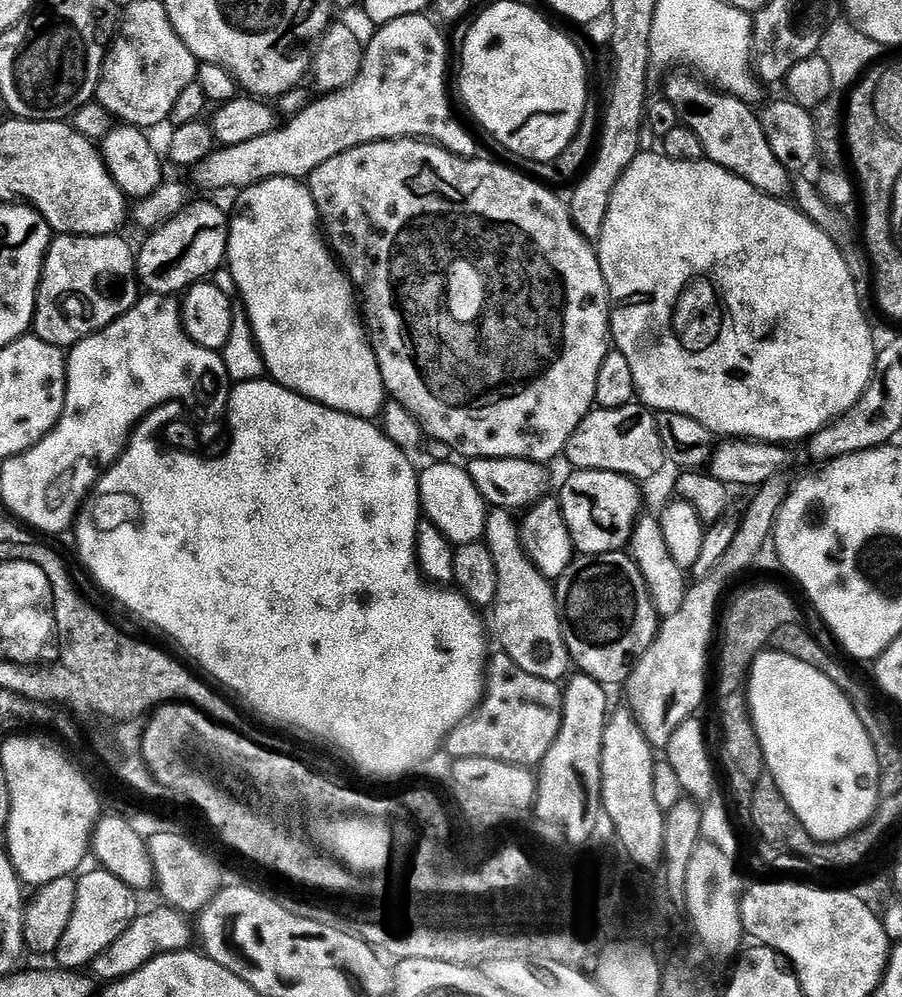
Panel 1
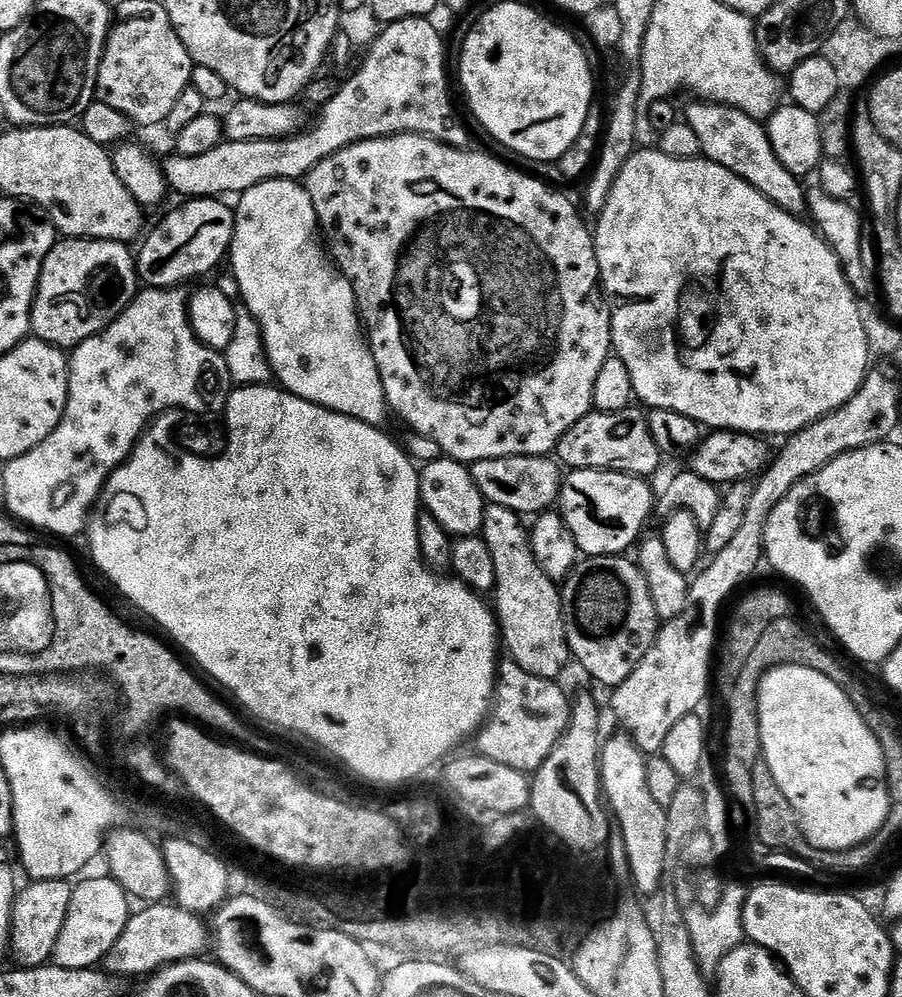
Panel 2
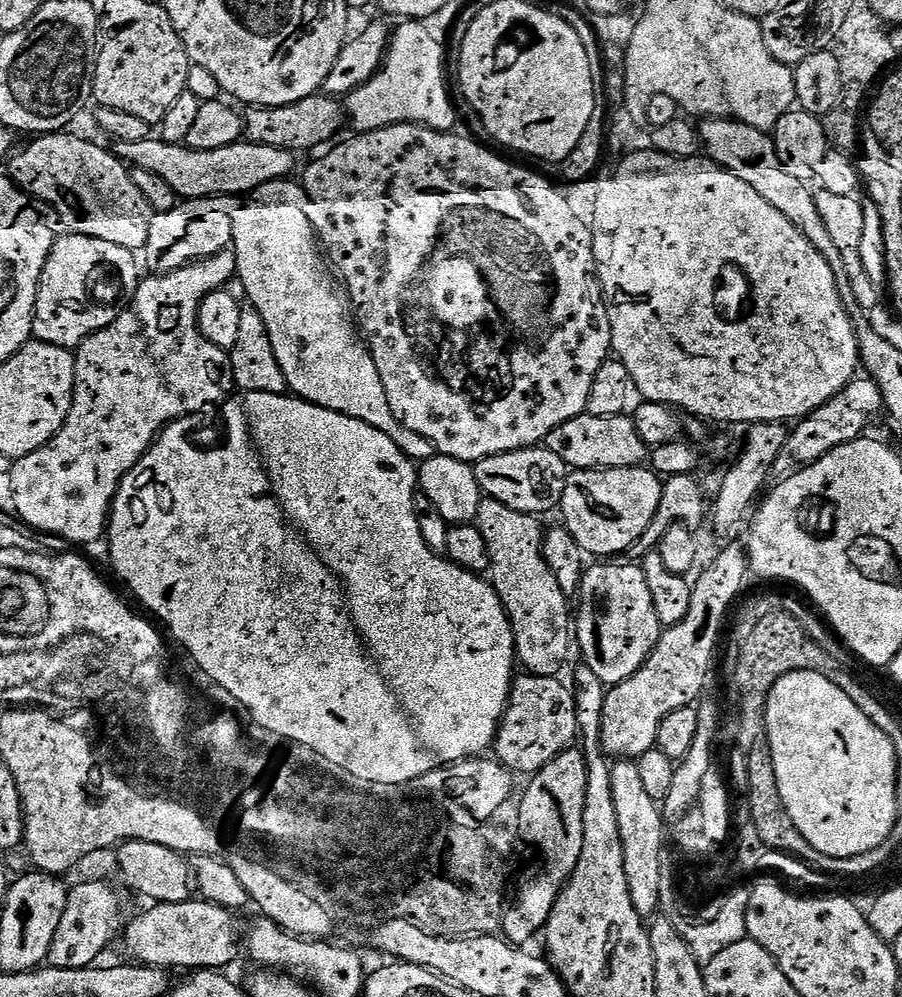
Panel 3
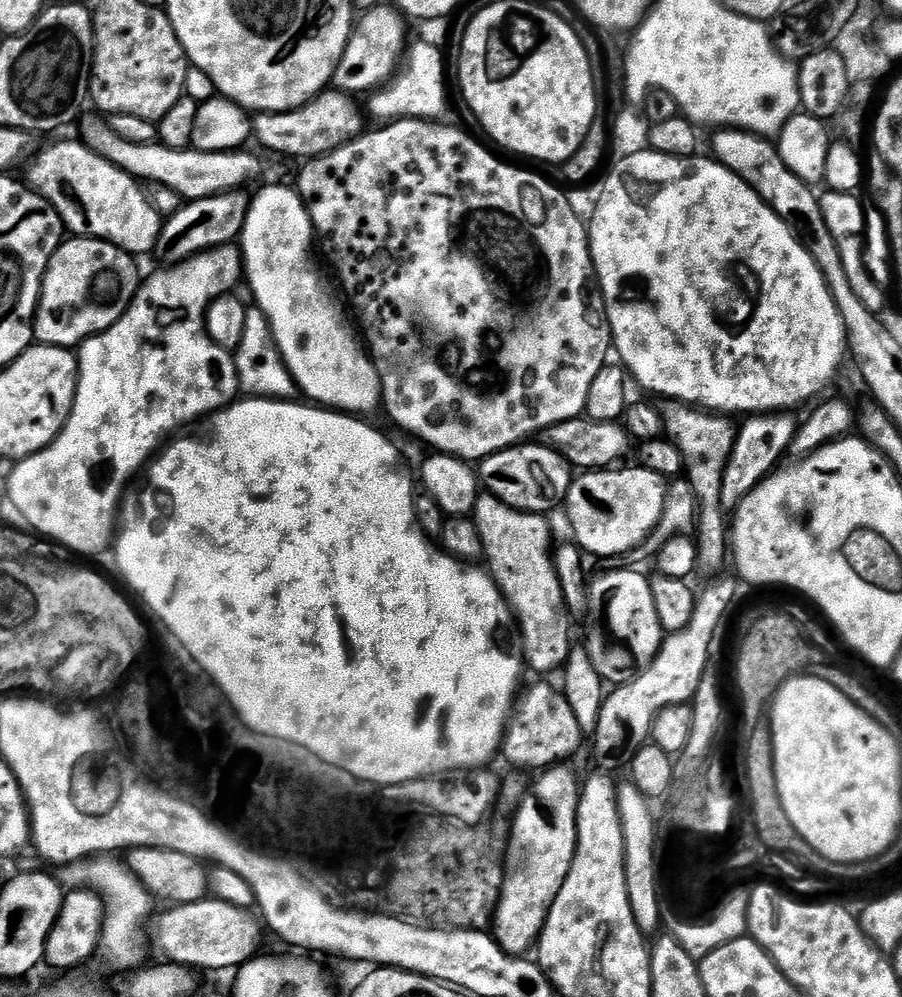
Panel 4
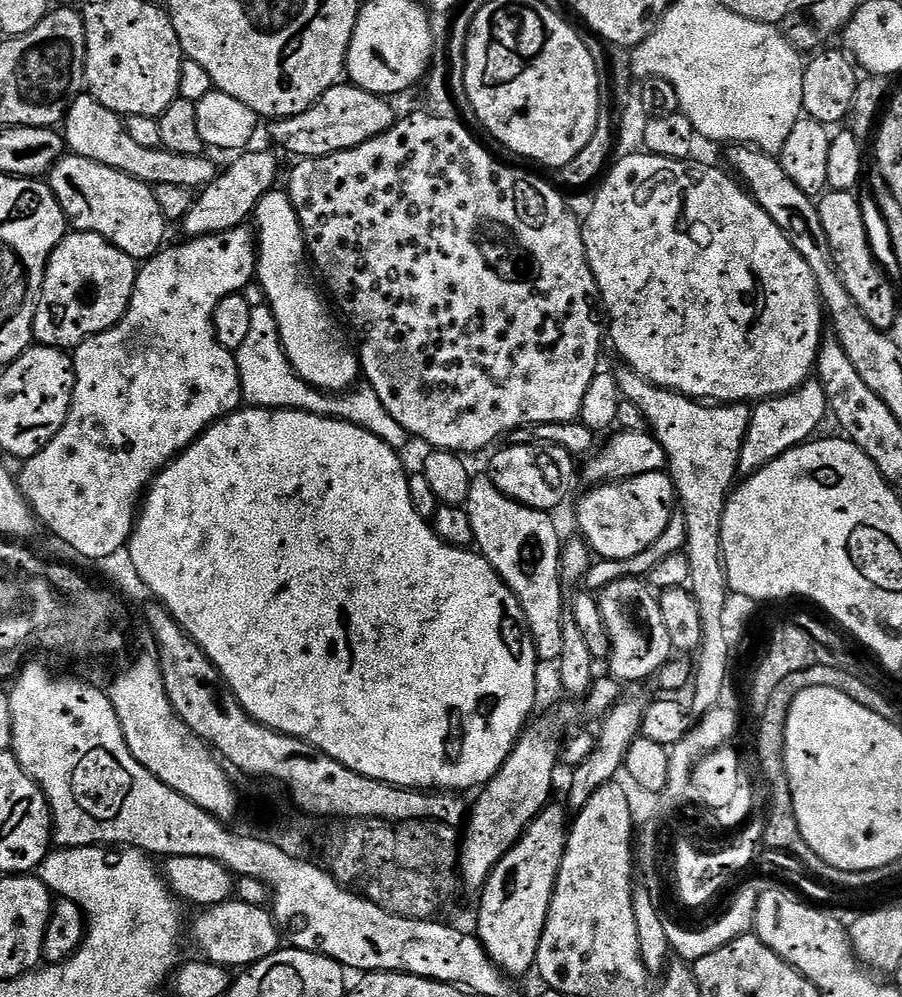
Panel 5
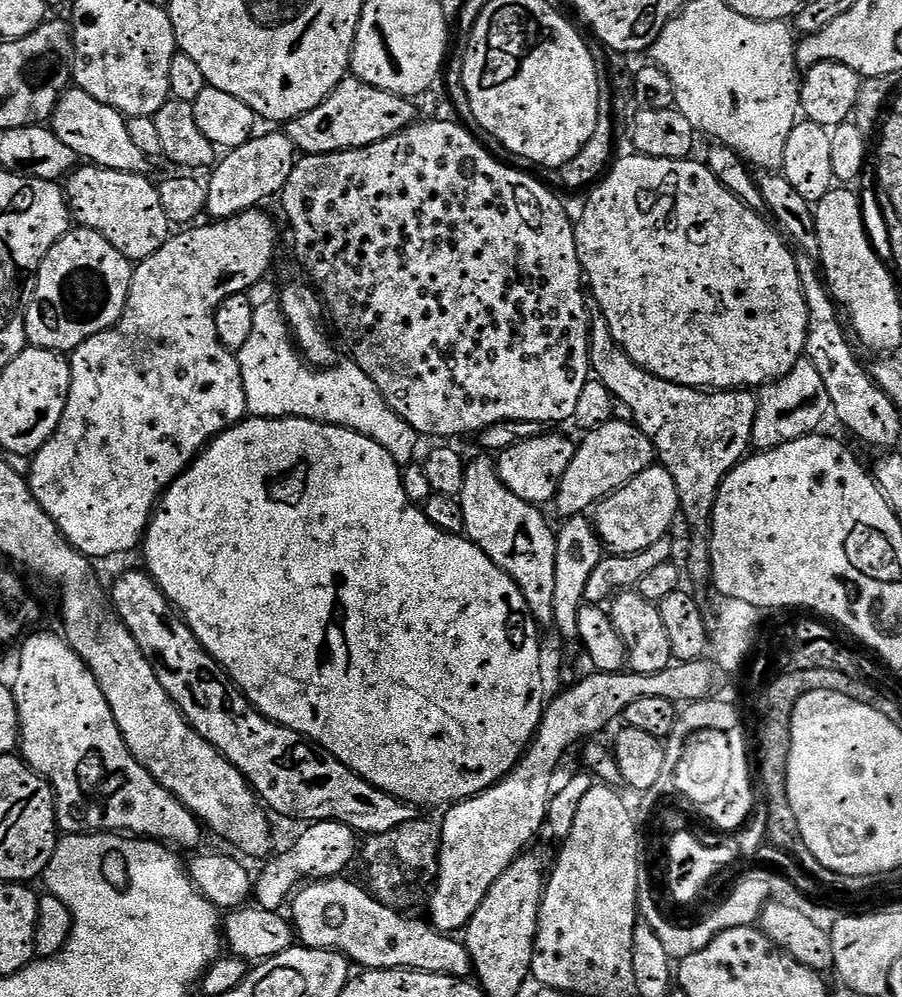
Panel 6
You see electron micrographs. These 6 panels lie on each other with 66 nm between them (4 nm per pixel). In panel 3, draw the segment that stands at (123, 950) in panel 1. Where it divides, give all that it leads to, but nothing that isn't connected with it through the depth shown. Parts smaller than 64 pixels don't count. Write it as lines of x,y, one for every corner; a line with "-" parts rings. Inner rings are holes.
193,898
181,904
153,903
149,912
144,912
128,928
124,944
133,961
149,968
188,968
187,970
224,970
227,964
242,952
242,932
236,929
236,920
231,911
209,904
203,898

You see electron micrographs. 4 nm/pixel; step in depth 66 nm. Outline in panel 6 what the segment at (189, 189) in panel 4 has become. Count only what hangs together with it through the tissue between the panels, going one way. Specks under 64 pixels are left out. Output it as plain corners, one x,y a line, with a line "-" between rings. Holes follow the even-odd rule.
69,87
68,91
58,102
58,106
52,111
50,121
52,133
70,150
76,153
81,161
91,162
97,168
109,168
119,172
147,173
150,157
142,154
138,146
130,138
128,120
118,110
98,102
98,98
90,98
81,88

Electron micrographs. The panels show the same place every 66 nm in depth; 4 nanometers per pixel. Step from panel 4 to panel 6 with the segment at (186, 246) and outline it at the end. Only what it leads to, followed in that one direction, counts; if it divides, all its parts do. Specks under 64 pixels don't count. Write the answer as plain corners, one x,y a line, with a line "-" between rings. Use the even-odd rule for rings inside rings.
283,131
268,132
265,136
253,135
242,146
225,151
207,177
208,207
207,215
213,221
228,220
243,212
261,207
263,200
271,196
279,197
294,170
298,159
298,149

